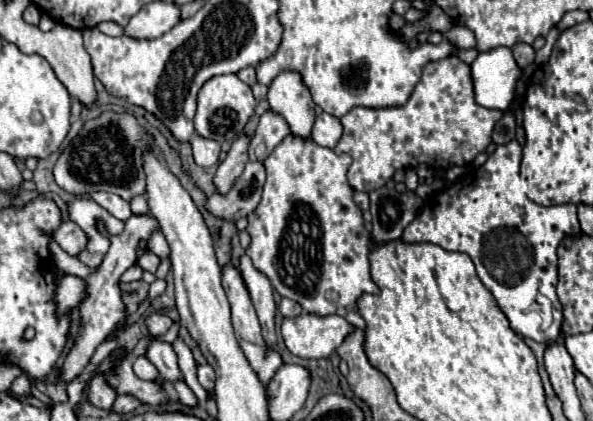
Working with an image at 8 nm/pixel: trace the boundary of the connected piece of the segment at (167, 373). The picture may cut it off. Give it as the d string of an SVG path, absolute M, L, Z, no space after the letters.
M151 337L145 357L159 369L159 375L163 379L167 379L169 383L173 383L175 379L181 377L181 371L177 367L177 355L175 355L175 349L171 343L165 343L165 341L159 341L157 337Z

